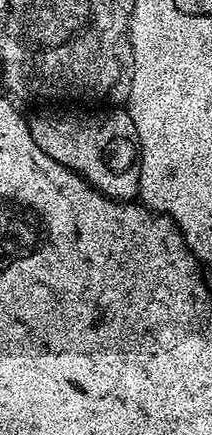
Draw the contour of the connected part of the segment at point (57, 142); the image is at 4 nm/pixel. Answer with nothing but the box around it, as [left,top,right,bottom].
[29,108,140,200]

